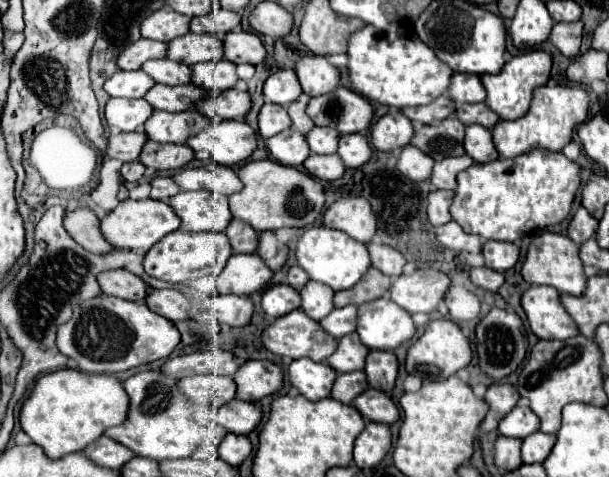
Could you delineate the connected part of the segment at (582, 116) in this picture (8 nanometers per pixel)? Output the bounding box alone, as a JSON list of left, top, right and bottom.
[493,85,589,157]

